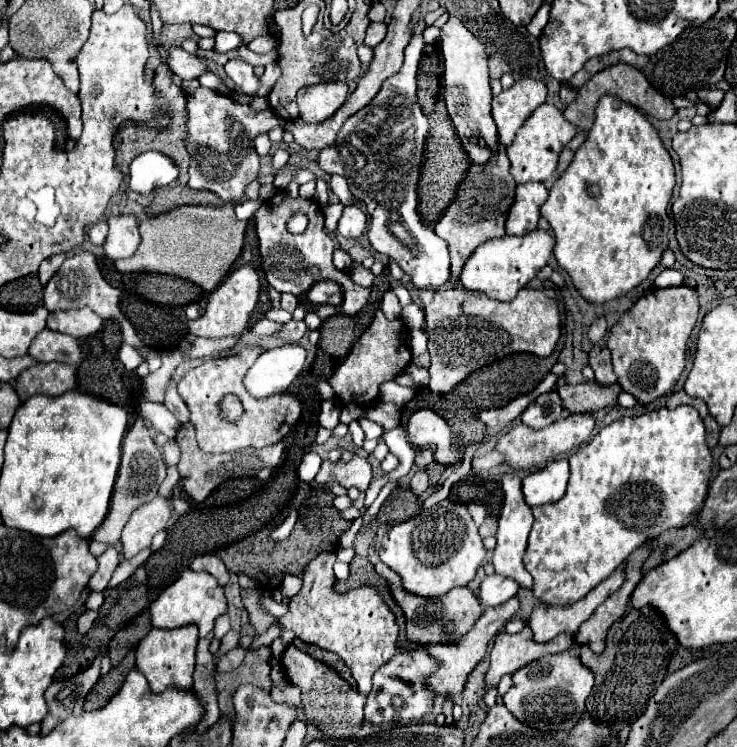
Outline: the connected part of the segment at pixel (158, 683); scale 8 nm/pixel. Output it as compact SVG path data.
M183 626L177 630L157 630L153 628L137 646L135 664L137 670L147 678L153 692L163 692L169 686L191 690L193 686L193 668L195 668L195 650L197 650L197 626Z

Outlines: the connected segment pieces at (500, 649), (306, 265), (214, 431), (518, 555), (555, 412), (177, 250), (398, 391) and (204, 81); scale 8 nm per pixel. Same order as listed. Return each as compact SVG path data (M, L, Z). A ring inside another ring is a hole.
M529 626L525 630L521 630L519 634L507 634L507 632L497 634L493 650L491 650L491 664L485 674L485 690L479 700L481 710L487 712L487 704L483 702L483 698L485 698L487 690L497 686L505 674L515 674L519 668L523 668L543 656L571 650L575 646L573 634L557 636L545 644L535 644L531 636L533 636L533 632L529 630Z
M279 190L271 200L263 202L263 206L255 212L255 230L257 230L257 238L259 238L259 256L261 256L261 264L263 264L267 282L277 292L289 292L293 296L303 296L319 280L337 282L343 290L343 302L339 306L317 306L317 314L321 320L325 320L327 316L339 314L339 312L353 316L367 304L369 288L355 284L347 272L339 272L333 266L332 257L335 245L329 234L323 230L323 212L315 200L305 200L301 196L289 198L287 192ZM293 212L305 212L309 216L309 226L303 234L287 232L285 224Z
M245 346L237 352L237 356L223 356L223 358L207 360L201 366L189 370L179 380L177 392L191 410L191 424L197 430L197 444L203 452L221 454L221 452L233 452L233 450L241 450L241 448L249 448L249 446L265 448L265 446L277 444L279 440L283 440L289 434L289 430L301 418L303 406L295 394L279 392L279 394L271 394L265 398L253 398L245 390L243 378L263 352L265 352L263 346ZM227 394L237 396L243 404L243 414L241 414L239 422L229 422L219 412L219 402Z
M507 472L501 478L503 484L503 492L505 492L505 500L503 500L503 510L499 516L499 530L497 530L497 546L493 550L493 566L495 572L507 578L513 578L515 582L519 582L519 586L523 588L533 588L533 578L531 574L525 570L523 566L523 554L527 548L527 536L533 524L533 514L531 508L527 506L527 502L523 500L523 492L521 492L521 478Z
M555 390L547 392L547 394L541 394L535 402L531 402L527 406L527 410L521 414L521 422L529 428L545 428L549 424L553 424L555 420L561 418L561 400L559 400L559 394Z
M233 204L223 206L177 206L139 224L141 244L129 258L115 260L119 272L161 272L195 282L211 292L229 272L241 252L247 222L237 220Z
M395 380L381 384L381 392L379 392L379 398L381 398L383 402L393 402L393 404L397 404L399 408L403 408L413 396L415 396L415 390L413 390L413 388L403 388L403 386L397 384Z
M207 72L207 74L201 74L199 78L197 78L197 82L201 84L201 86L207 86L207 88L213 88L213 90L217 90L218 88L225 88L225 91L231 91L232 88L224 82L221 78L217 78L213 72Z

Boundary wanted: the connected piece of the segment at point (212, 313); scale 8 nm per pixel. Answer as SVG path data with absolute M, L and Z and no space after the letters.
M241 266L227 274L227 278L209 296L205 312L195 320L187 320L187 328L191 334L201 338L241 336L241 332L249 328L249 318L257 306L257 300L259 300L259 276L251 266Z

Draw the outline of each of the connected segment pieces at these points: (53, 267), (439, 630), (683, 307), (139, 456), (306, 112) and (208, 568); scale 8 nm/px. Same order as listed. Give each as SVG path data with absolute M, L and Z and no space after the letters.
M55 254L55 256L51 256L51 258L47 258L47 260L41 262L41 266L39 266L39 280L41 280L43 286L45 286L45 284L49 282L49 278L59 270L59 266L63 264L65 258L67 258L65 254Z
M381 562L375 564L375 572L387 580L391 594L395 598L395 602L401 606L405 620L407 620L407 638L415 644L453 644L457 642L461 636L465 636L465 632L469 632L469 628L477 622L477 618L483 614L479 600L475 598L475 594L469 588L453 588L451 592L443 594L443 596L435 596L435 598L421 598L415 594L409 594L401 588L401 580L399 576L391 570L385 568Z
M691 286L653 288L621 316L609 334L609 350L619 386L633 394L637 402L649 404L673 388L685 368L687 340L699 316L699 294Z
M137 414L135 422L129 426L129 430L125 434L125 440L123 440L121 464L119 464L119 474L117 474L113 496L111 496L109 514L101 522L101 526L93 532L93 540L105 542L105 544L115 544L121 538L123 526L127 524L131 512L135 508L139 508L141 504L147 504L149 500L153 500L157 496L157 488L159 488L159 484L165 478L165 470L167 470L167 466L163 462L159 446L153 442L151 430L149 430L147 422L143 420L143 416Z
M321 82L305 86L297 92L297 104L301 110L301 120L307 124L317 124L333 116L337 108L347 100L349 88L345 82Z
M205 554L205 556L197 556L193 562L191 562L191 570L203 570L203 572L209 572L217 578L217 582L221 586L227 584L229 580L229 572L225 568L225 564L215 556L215 554Z

